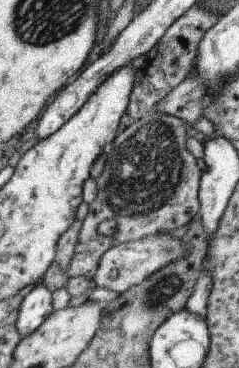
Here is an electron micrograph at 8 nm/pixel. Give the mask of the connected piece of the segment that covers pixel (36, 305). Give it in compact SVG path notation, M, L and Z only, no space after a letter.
M43 283L36 285L21 304L17 325L23 337L33 334L41 324L55 311L53 292Z

